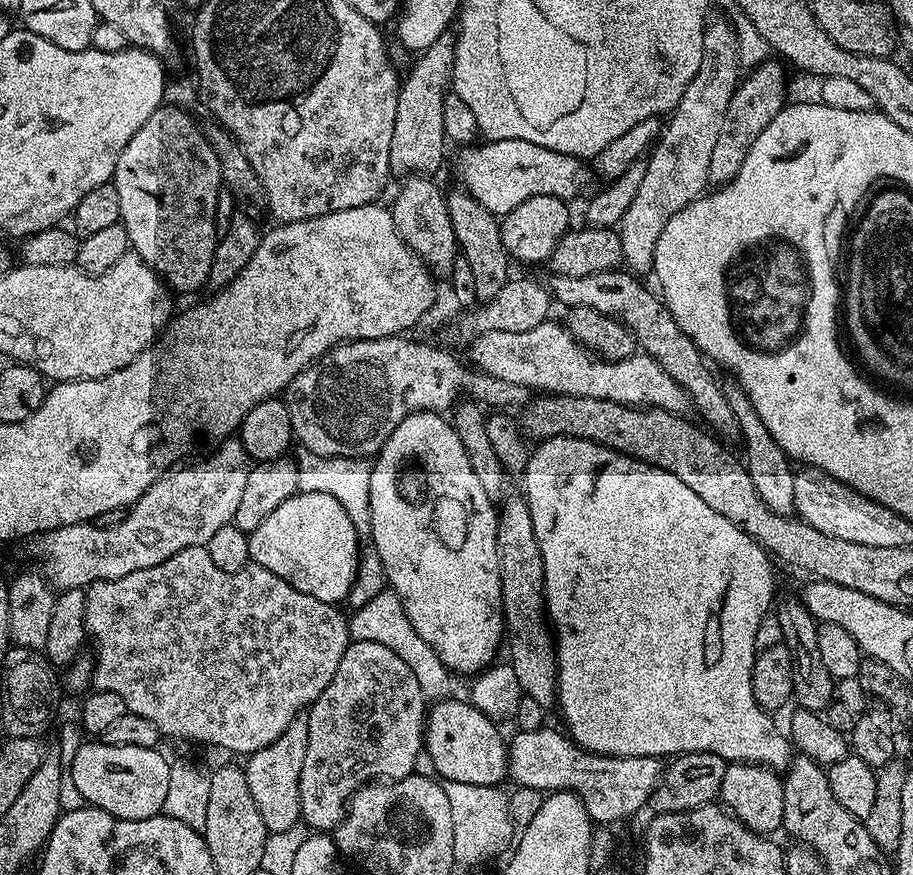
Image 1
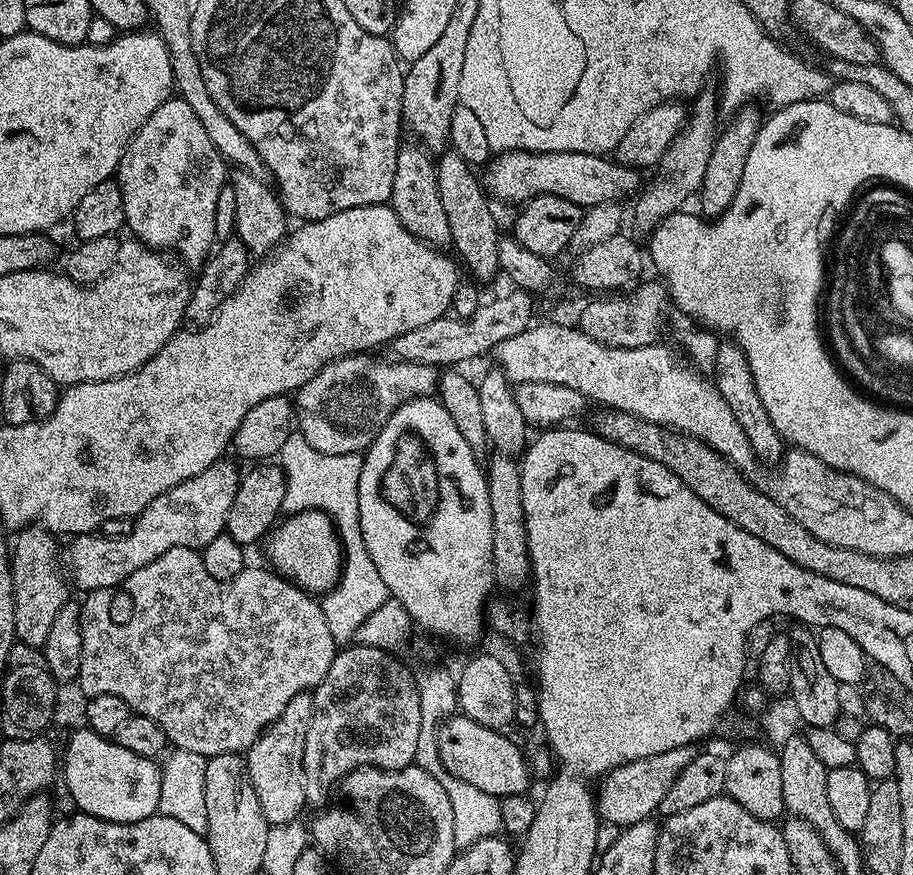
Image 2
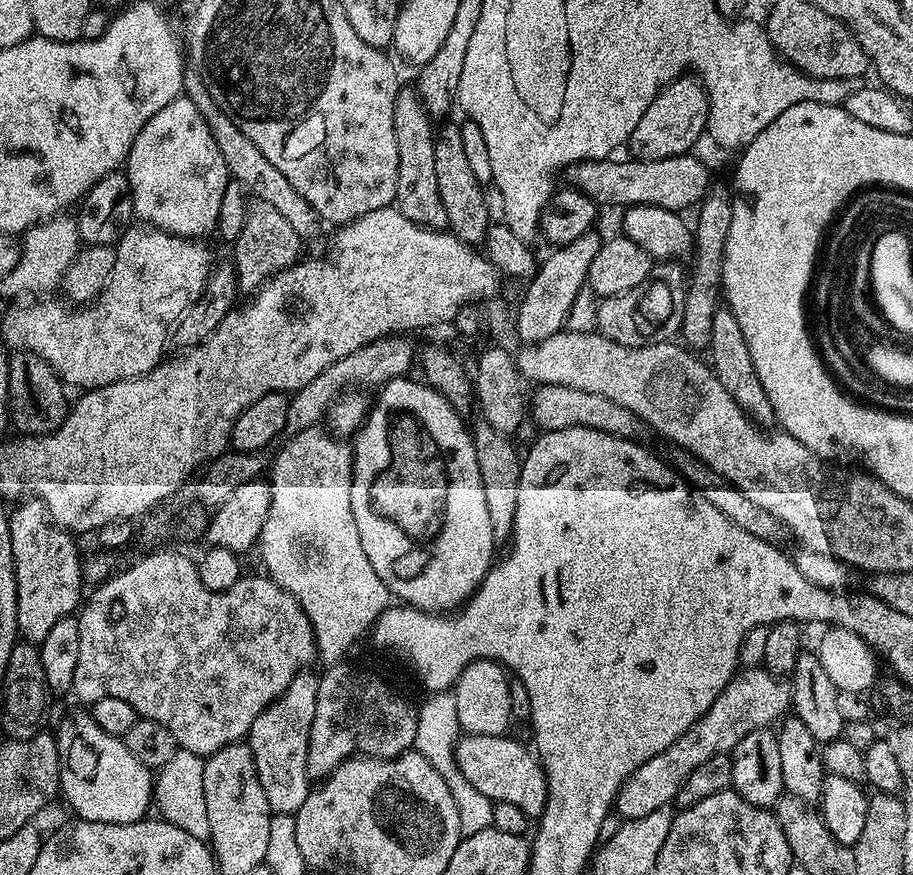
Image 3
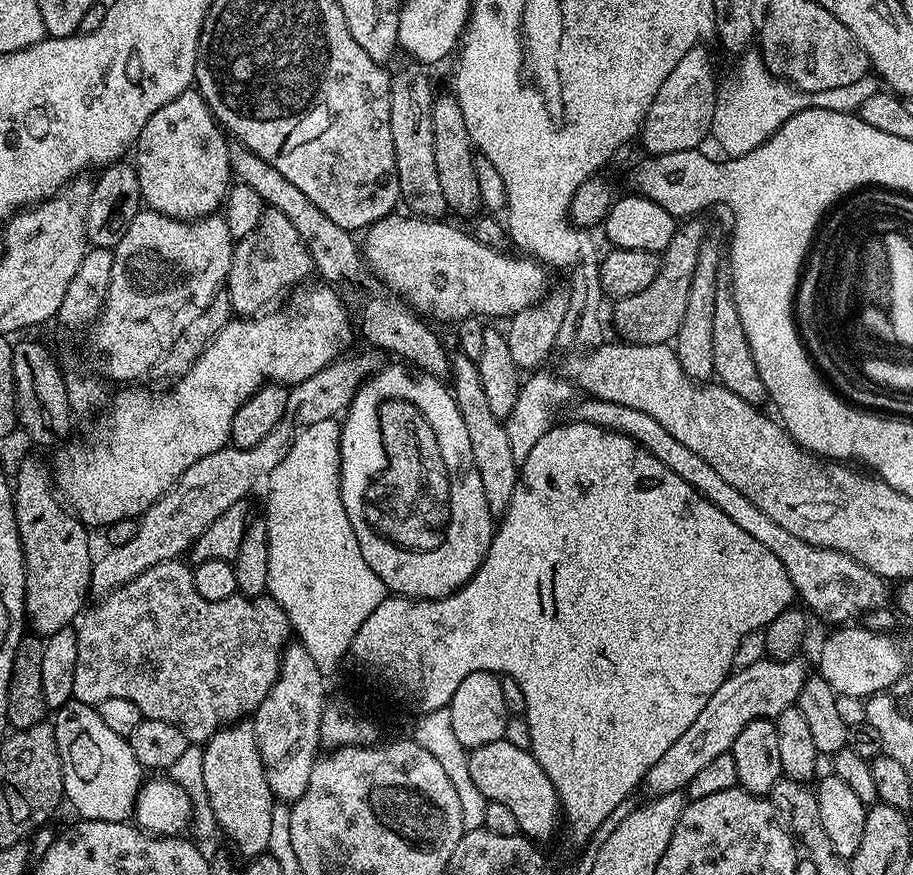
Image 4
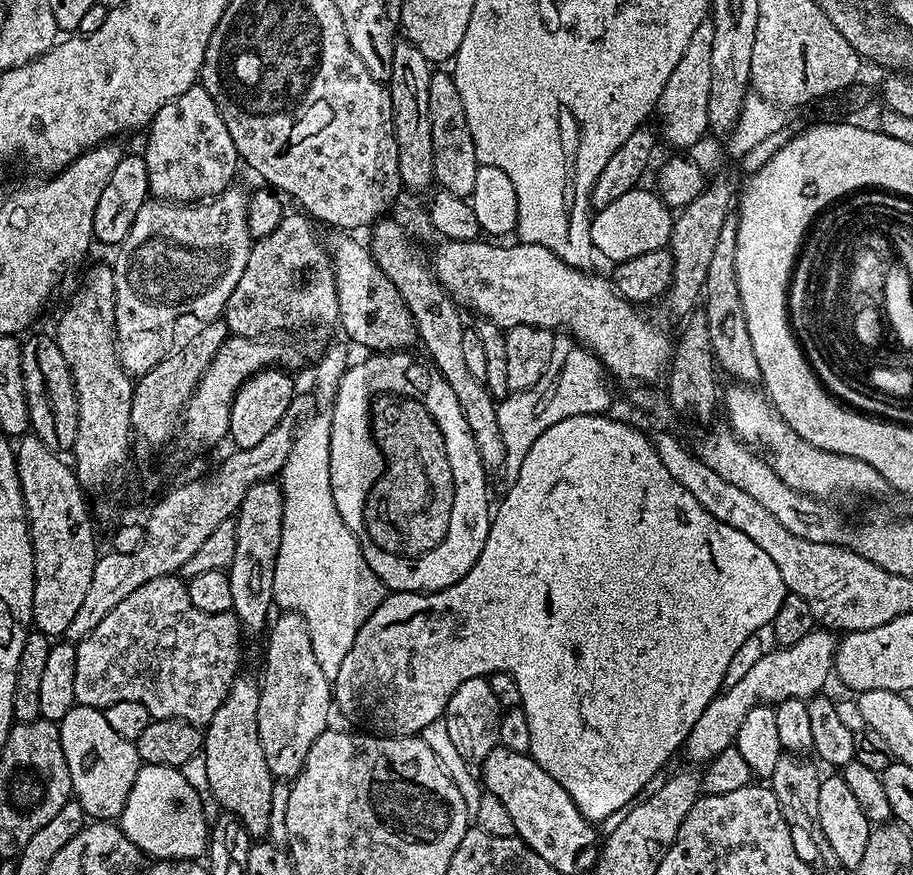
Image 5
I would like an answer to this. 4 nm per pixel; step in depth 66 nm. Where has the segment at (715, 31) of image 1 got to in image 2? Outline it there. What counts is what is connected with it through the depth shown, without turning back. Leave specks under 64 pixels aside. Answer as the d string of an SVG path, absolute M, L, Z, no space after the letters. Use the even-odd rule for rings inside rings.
M704 92L696 101L693 102L692 108L690 104L690 111L687 113L684 121L684 129L674 138L674 142L666 150L666 154L660 159L658 168L659 171L655 173L656 181L652 185L645 187L643 191L635 197L636 209L633 210L632 216L636 219L638 227L644 231L644 234L651 233L652 229L657 224L666 219L670 214L681 211L685 207L684 204L688 199L695 197L700 190L700 183L706 174L706 166L710 162L710 154L716 145L716 137L718 135L718 124L716 128L716 96L712 92Z

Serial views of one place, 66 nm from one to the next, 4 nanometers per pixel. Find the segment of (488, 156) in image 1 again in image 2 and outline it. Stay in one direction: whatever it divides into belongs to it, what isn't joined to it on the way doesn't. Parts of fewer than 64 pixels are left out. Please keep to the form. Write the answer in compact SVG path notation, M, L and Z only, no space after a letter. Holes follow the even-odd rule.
M501 152L491 157L487 165L488 173L483 173L482 180L487 191L500 200L520 200L527 202L535 196L554 194L558 198L566 198L566 202L574 202L581 210L592 209L599 204L624 202L624 199L635 197L641 191L641 173L625 164L616 163L607 155L595 156L581 152Z

